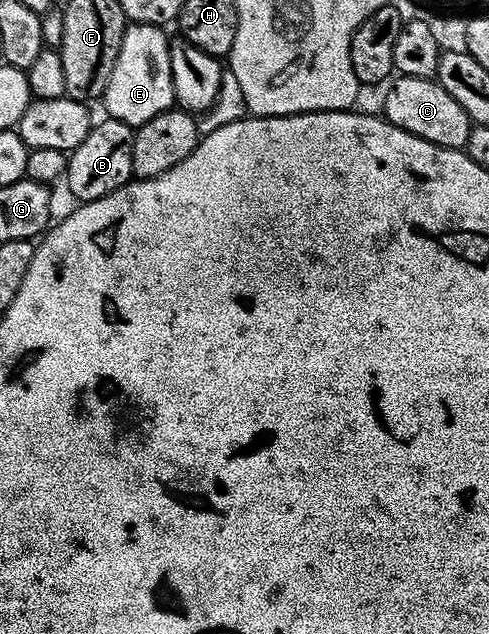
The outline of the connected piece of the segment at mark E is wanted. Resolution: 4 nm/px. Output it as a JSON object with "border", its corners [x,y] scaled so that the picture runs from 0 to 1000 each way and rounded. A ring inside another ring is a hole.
{"border":[[[274,36],[258,41],[252,71],[243,71],[239,106],[227,109],[211,164],[221,186],[241,188],[274,203],[290,200],[309,185],[356,167],[350,128],[348,57],[337,57],[327,41],[311,36]]]}

